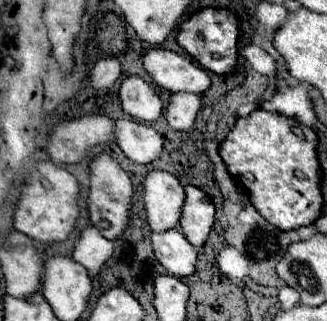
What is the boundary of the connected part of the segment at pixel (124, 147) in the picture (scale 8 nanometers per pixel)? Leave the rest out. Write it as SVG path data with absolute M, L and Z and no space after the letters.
M130 118L114 120L114 144L134 164L150 164L162 152L162 136L152 126Z

